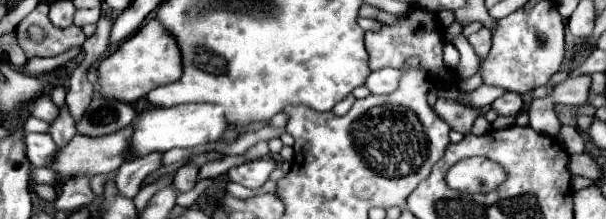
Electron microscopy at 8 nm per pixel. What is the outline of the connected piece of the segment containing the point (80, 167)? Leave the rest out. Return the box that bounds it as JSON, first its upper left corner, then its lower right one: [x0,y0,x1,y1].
[49,127,133,177]

